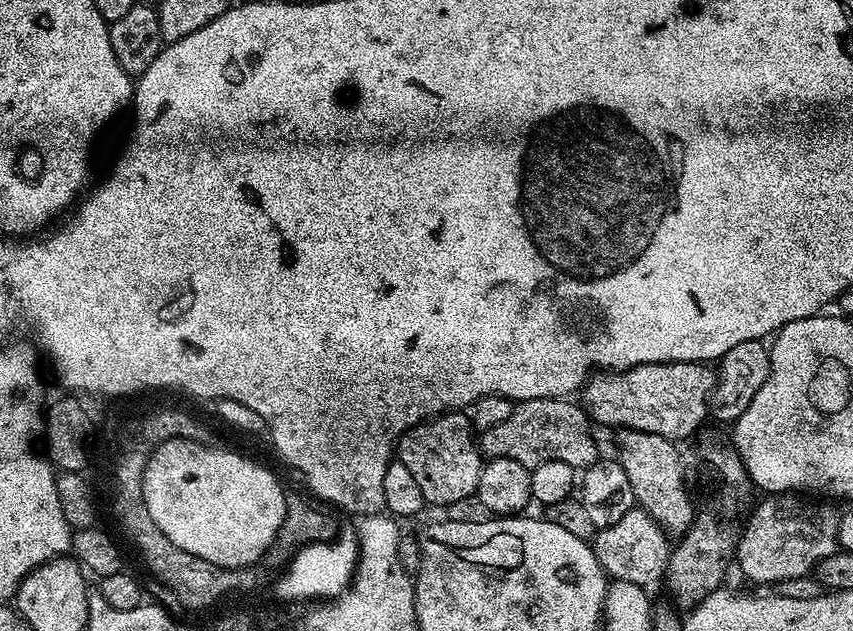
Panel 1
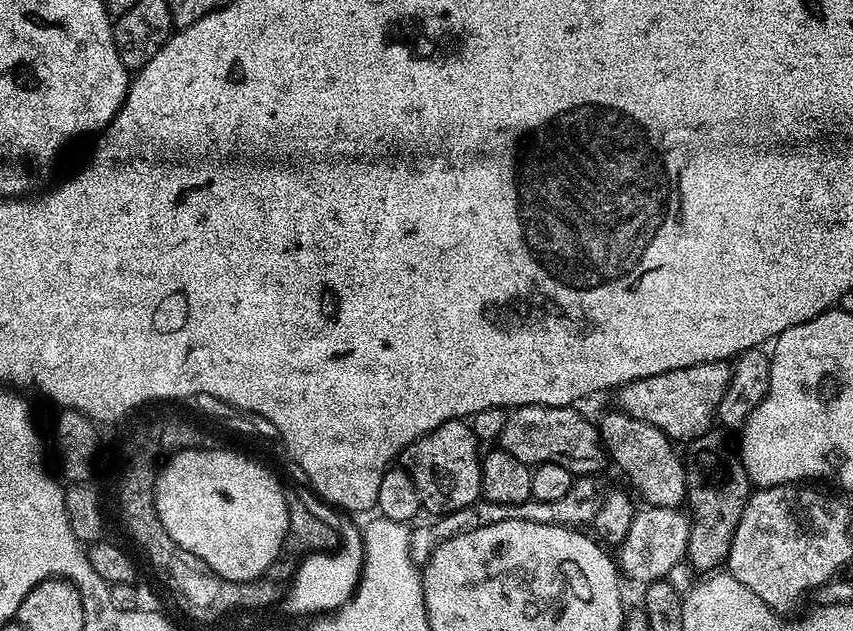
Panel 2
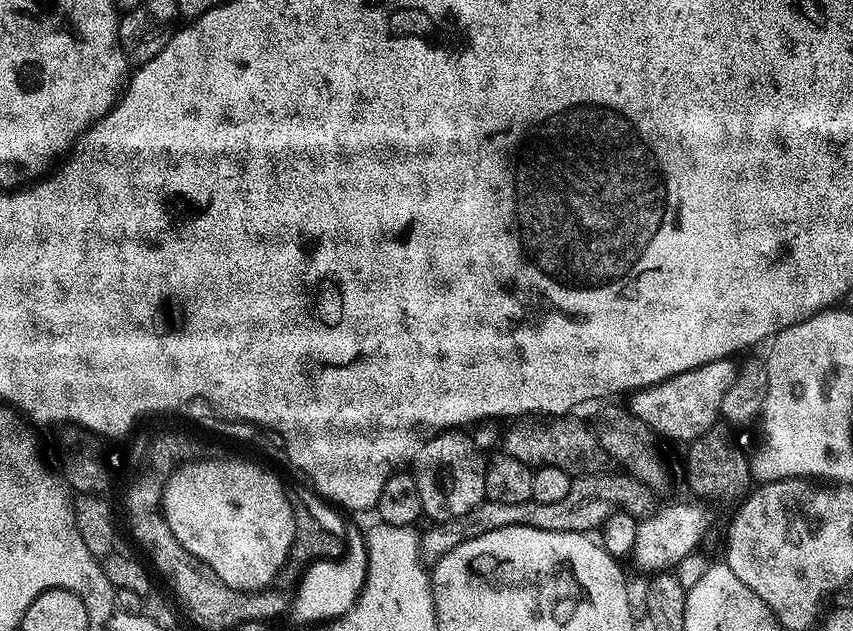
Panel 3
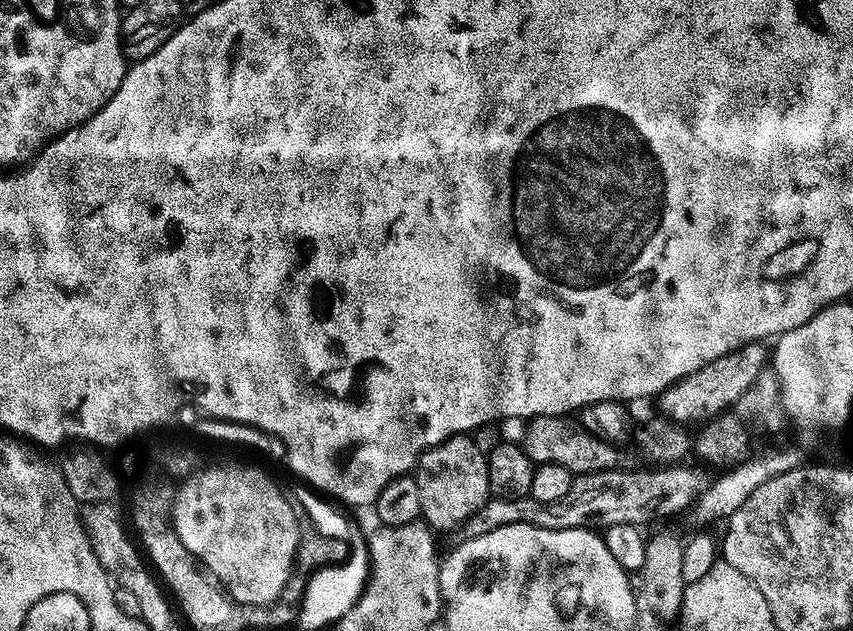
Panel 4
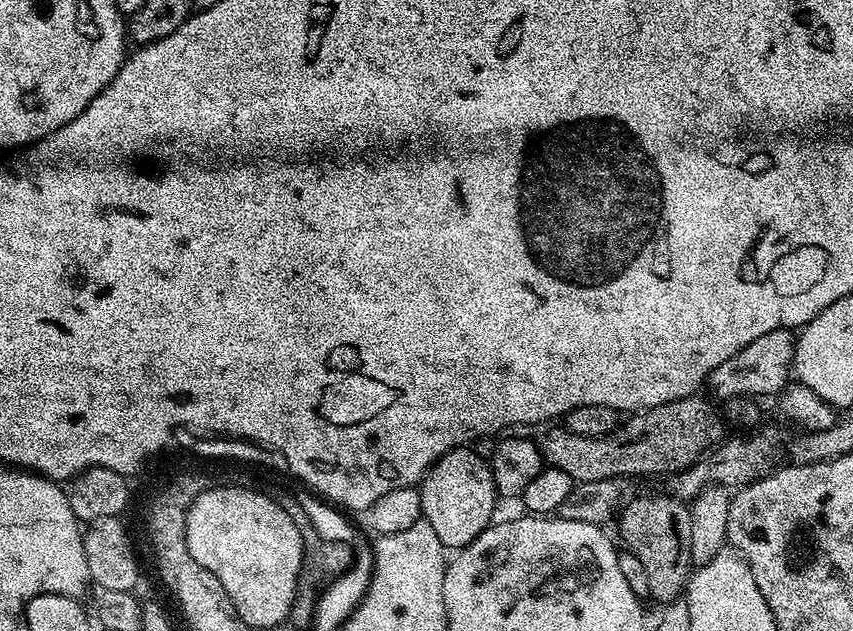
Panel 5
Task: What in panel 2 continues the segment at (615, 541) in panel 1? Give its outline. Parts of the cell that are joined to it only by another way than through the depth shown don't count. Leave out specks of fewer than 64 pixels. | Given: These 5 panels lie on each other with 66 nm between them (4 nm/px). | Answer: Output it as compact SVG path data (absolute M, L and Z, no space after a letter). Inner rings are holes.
M651 506L639 509L635 513L630 531L616 550L617 567L621 575L625 579L642 582L641 584L665 579L672 566L683 561L687 555L691 525L689 515L681 509Z

